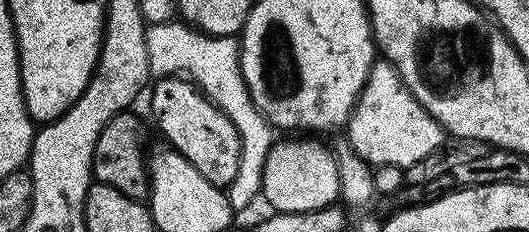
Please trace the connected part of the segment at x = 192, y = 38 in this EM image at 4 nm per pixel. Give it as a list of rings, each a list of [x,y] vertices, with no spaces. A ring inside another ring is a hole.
[[[172,19],[165,23],[148,25],[147,46],[149,67],[156,78],[186,75],[220,111],[229,115],[233,127],[237,127],[239,138],[243,140],[243,157],[239,161],[237,175],[226,194],[231,201],[232,210],[239,211],[245,208],[255,196],[260,196],[266,155],[273,144],[273,127],[255,106],[241,75],[240,42],[235,37],[213,37],[210,33],[203,33],[182,20]]]

